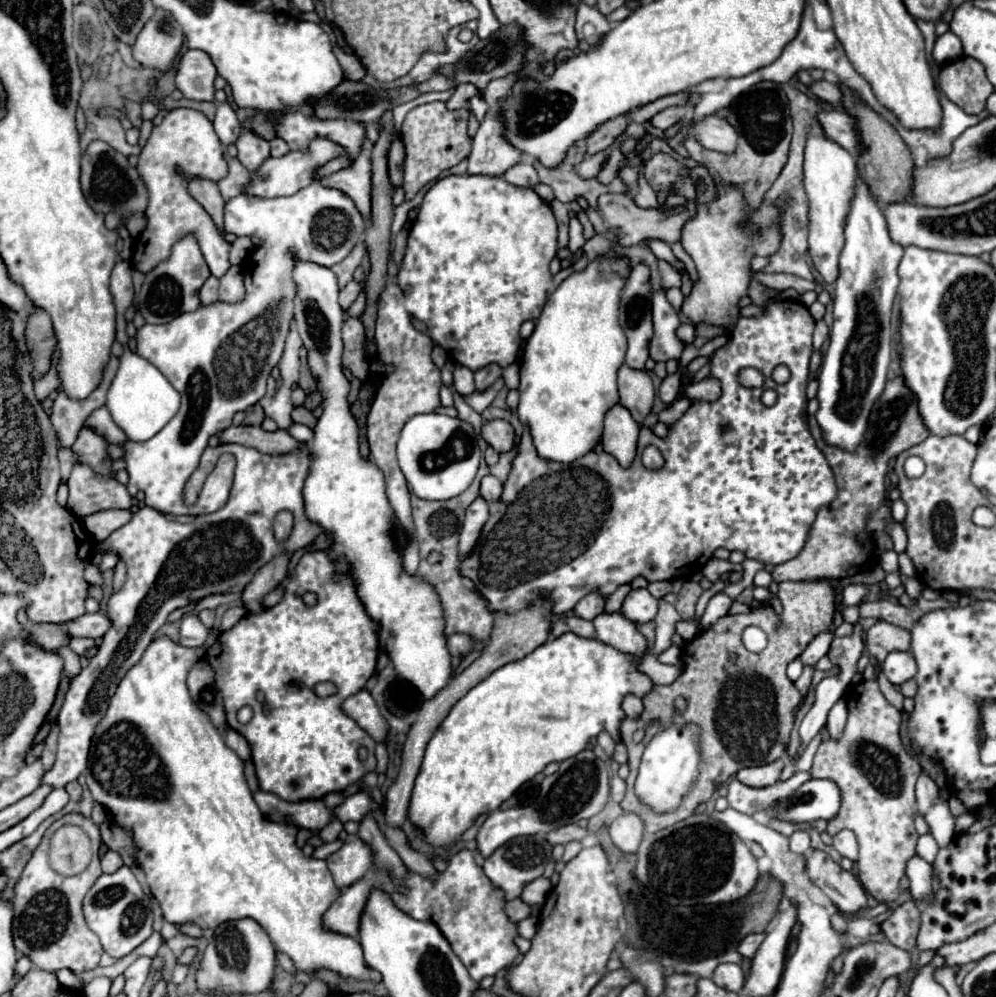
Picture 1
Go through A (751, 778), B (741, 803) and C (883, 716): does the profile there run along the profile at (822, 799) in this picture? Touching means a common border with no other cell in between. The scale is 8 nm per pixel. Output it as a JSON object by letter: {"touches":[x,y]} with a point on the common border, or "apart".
{"A":"apart","B":{"touches":[787,799]},"C":{"touches":[833,782]}}

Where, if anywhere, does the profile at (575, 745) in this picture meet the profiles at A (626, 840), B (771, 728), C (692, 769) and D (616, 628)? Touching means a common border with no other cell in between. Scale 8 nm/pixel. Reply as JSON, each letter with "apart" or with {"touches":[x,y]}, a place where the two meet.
{"A":"apart","B":{"touches":[619,730]},"C":"apart","D":{"touches":[617,649]}}

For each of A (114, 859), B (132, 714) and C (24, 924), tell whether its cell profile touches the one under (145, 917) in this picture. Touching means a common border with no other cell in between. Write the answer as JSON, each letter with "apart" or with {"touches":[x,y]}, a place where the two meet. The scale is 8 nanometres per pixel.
{"A":{"touches":[115,871]},"B":{"touches":[149,894]},"C":{"touches":[85,919]}}

